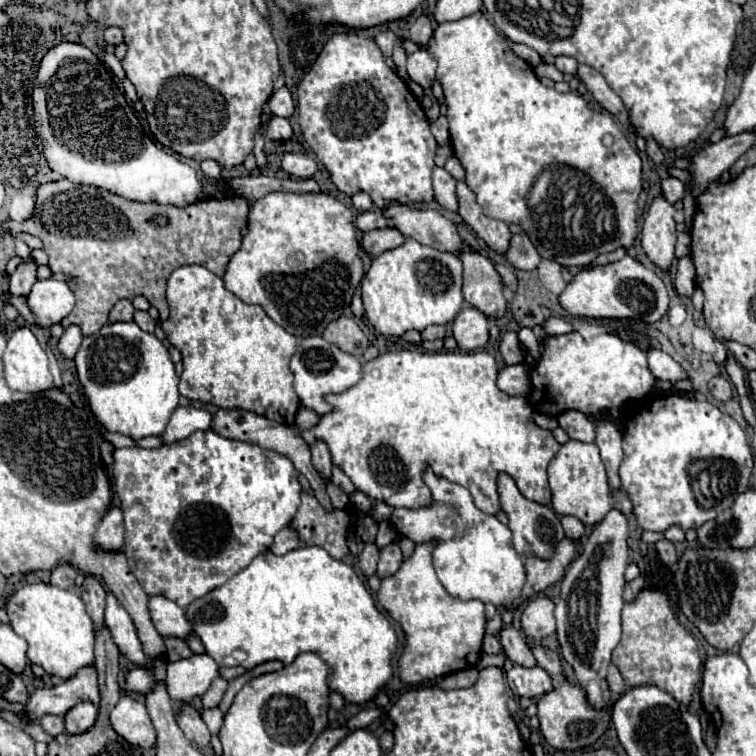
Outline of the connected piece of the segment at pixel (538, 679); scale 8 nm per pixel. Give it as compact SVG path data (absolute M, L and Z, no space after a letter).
M512 666L506 672L506 682L516 696L526 696L526 698L540 698L542 694L552 690L552 678L540 666L534 668Z

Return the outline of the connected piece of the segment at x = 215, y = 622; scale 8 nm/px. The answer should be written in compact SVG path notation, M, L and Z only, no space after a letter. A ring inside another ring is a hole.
M320 546L296 548L284 556L264 550L250 562L248 568L240 570L220 588L210 590L210 594L190 602L184 612L192 632L202 640L206 654L220 666L244 666L246 670L252 670L268 660L290 664L298 654L314 652L334 672L328 682L330 688L340 692L352 704L372 700L392 676L390 658L398 642L394 628L388 618L378 612L370 592L364 588L356 572L342 560L334 560Z

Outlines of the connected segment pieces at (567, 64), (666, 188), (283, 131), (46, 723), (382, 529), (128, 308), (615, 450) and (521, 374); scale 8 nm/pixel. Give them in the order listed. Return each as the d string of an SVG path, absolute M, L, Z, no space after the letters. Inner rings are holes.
M558 56L554 60L554 66L562 72L562 74L576 74L576 66L578 62L574 58L568 58L568 56Z
M666 178L662 180L662 194L670 204L676 204L678 200L682 200L684 196L684 182L680 182L678 178Z
M272 116L268 126L266 126L266 138L270 140L278 140L278 142L284 142L292 136L292 128L290 128L290 122L286 118L278 118L278 116Z
M46 714L40 718L40 726L44 728L46 734L50 736L58 736L58 734L64 734L64 720L62 716L54 716L54 714Z
M380 522L380 524L378 524L376 546L378 546L378 548L384 548L384 546L388 546L390 542L394 542L394 538L396 538L396 534L394 534L392 526L390 526L388 522Z
M118 300L110 312L110 322L130 322L134 316L134 306L130 300Z
M604 420L598 422L596 426L596 444L600 448L600 456L604 460L606 466L606 474L608 474L608 484L610 490L620 490L620 476L618 476L618 468L622 464L622 434L618 430L618 422L614 420Z
M524 364L504 366L498 372L498 388L508 396L528 396L530 390L530 376Z

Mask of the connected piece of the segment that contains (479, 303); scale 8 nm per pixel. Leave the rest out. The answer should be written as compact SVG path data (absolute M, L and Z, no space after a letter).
M462 244L458 258L464 264L462 292L466 302L486 316L504 316L506 300L502 296L502 280L494 270L494 264L476 252L470 244Z

